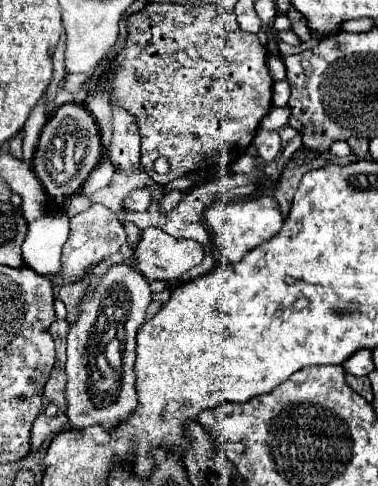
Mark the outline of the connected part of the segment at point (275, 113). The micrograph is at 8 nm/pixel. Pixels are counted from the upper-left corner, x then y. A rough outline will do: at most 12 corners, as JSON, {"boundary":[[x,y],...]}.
{"boundary":[[288,106],[270,108],[262,130],[280,130],[288,124]]}

